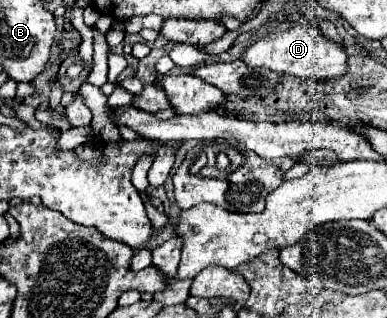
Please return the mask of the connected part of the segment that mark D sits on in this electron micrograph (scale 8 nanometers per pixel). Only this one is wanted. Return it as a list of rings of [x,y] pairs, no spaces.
[[[296,25],[286,31],[274,31],[266,33],[258,41],[254,41],[250,47],[244,49],[242,61],[248,67],[266,67],[274,73],[289,74],[306,79],[332,79],[346,73],[346,51],[338,47],[336,43],[322,37],[320,29],[316,25]]]

